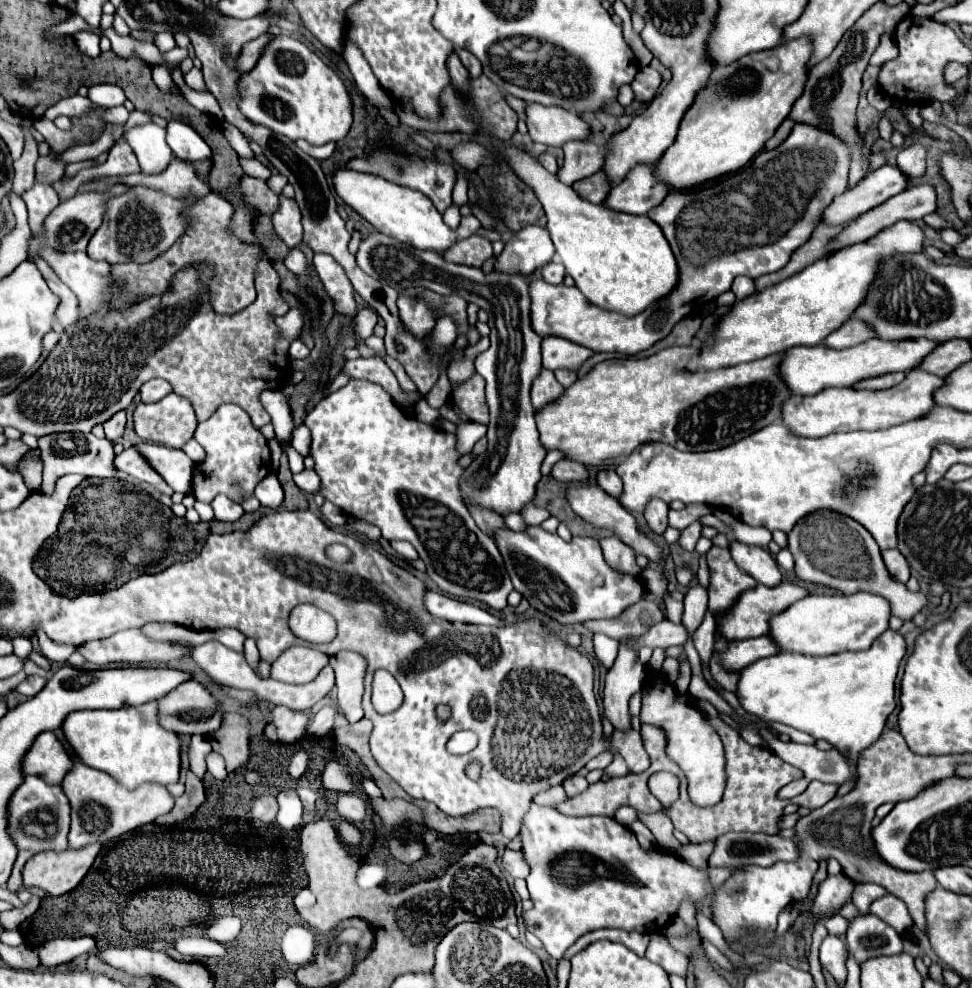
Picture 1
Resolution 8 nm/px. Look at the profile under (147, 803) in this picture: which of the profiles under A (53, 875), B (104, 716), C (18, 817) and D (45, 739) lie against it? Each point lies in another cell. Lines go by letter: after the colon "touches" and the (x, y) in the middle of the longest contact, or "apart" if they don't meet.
A: touches (86, 845)
B: touches (119, 780)
C: touches (70, 813)
D: touches (67, 772)

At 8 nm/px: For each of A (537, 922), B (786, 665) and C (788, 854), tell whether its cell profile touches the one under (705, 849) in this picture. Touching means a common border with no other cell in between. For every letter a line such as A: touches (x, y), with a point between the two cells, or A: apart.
A: touches (689, 863)
B: apart
C: touches (710, 853)

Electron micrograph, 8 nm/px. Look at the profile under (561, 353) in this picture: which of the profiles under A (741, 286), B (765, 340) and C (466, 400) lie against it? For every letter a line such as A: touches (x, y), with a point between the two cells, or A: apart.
A: apart
B: apart
C: apart

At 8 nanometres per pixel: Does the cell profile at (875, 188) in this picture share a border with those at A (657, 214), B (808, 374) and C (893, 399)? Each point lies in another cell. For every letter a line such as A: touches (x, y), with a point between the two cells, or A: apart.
A: touches (830, 203)
B: apart
C: apart

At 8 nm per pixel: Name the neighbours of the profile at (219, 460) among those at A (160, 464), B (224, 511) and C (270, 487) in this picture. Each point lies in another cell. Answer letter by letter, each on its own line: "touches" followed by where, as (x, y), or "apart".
A: touches (191, 478)
B: touches (227, 497)
C: touches (259, 482)

